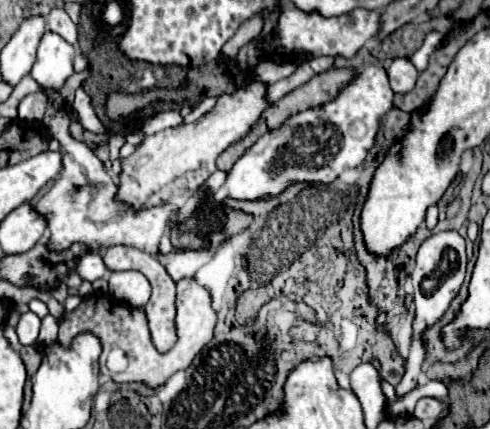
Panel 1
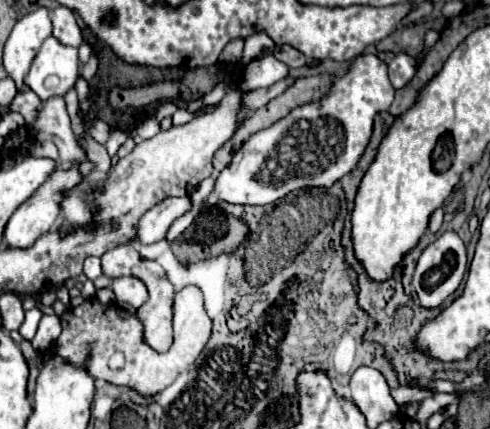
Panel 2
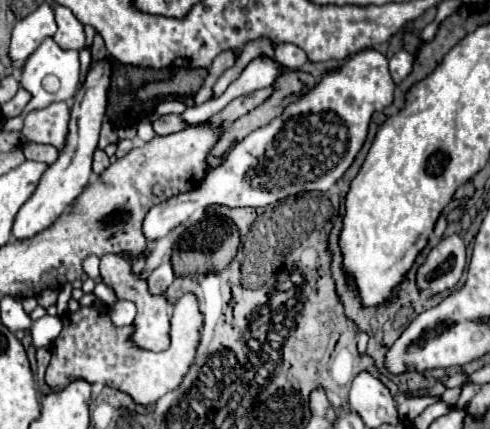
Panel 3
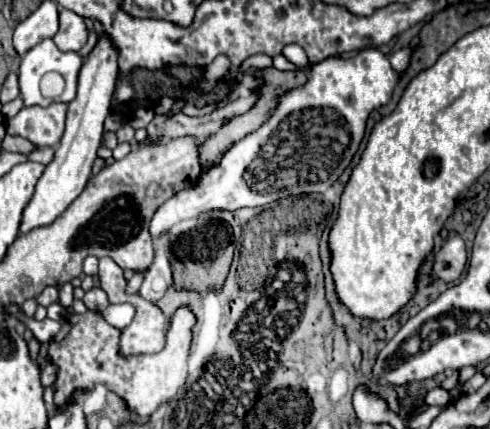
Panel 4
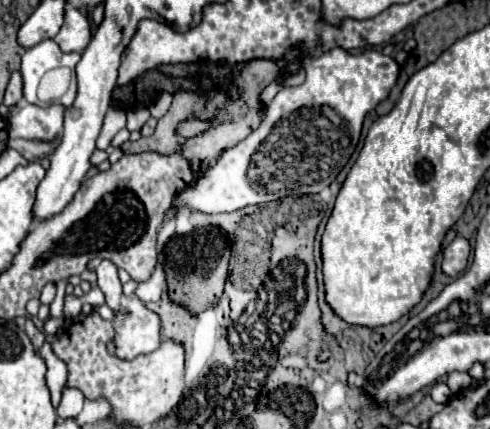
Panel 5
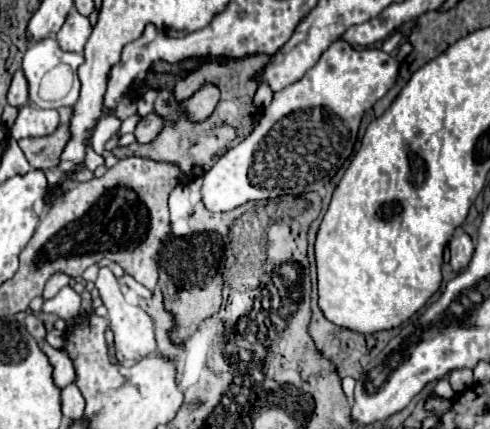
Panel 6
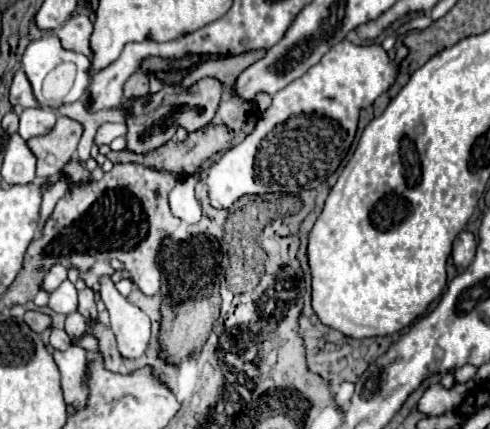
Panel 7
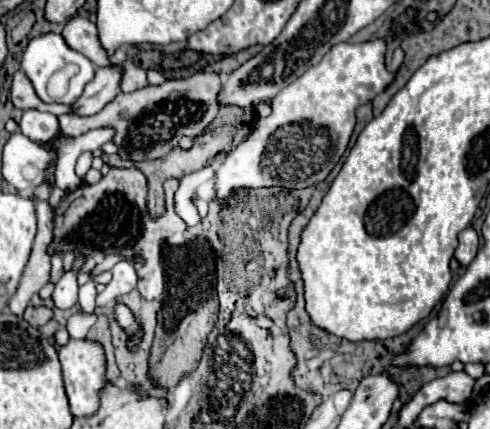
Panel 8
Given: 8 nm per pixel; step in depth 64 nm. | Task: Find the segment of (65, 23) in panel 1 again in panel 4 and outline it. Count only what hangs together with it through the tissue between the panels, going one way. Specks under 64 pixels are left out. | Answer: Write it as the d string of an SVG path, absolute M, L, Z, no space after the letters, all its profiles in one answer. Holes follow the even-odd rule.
M60 8L60 30L54 36L56 46L62 52L80 52L82 46L88 40L88 28L84 24L82 16L76 16L76 12Z

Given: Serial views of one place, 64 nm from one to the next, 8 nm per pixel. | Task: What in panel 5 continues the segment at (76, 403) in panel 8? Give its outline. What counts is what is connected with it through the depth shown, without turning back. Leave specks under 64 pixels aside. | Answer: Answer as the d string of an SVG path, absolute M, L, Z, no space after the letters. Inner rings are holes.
M44 342L44 346L40 348L40 356L46 360L48 372L46 372L46 384L52 392L52 400L56 402L56 394L60 394L60 390L64 388L66 380L68 380L68 368L66 364L52 352L52 346L48 342Z

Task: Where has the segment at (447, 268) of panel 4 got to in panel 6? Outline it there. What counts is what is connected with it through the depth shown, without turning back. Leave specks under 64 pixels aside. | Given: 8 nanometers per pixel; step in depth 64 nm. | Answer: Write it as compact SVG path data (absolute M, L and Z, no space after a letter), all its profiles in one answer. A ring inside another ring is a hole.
M456 232L454 238L450 240L450 266L454 272L460 272L468 266L472 252L474 252L474 244L472 238L466 232Z

